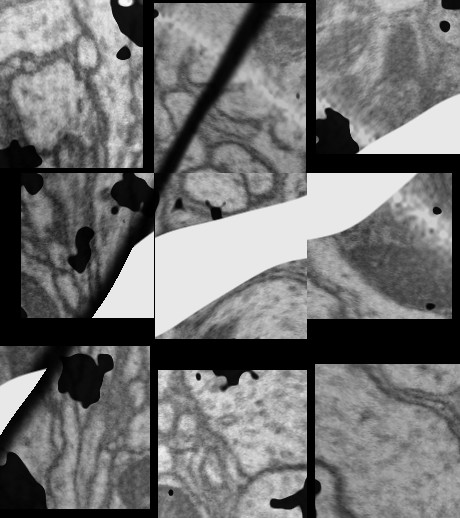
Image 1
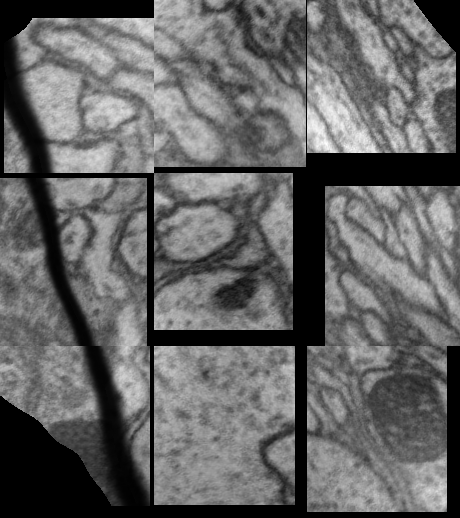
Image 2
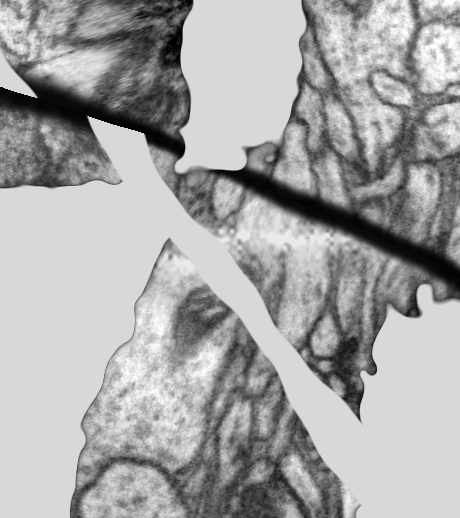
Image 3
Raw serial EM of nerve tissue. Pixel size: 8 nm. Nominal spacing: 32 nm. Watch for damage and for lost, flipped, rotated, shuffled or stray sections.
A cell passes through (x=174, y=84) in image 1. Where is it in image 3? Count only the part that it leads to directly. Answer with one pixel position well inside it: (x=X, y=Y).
(x=307, y=108)

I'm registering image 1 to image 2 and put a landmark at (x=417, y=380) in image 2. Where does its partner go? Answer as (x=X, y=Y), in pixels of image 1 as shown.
(x=128, y=477)

